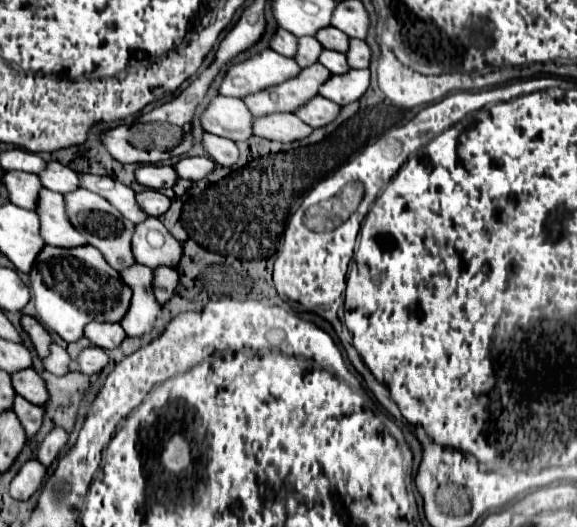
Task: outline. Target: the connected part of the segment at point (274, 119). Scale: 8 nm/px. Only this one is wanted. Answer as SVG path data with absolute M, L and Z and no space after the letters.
M271 113L263 117L255 117L253 121L253 135L265 137L271 141L291 143L309 135L309 131L313 129L291 113Z

